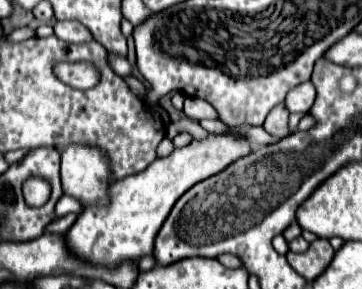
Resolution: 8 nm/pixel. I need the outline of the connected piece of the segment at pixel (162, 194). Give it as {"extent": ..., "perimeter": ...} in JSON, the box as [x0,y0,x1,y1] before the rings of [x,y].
{"extent":[66,133,252,267],"perimeter":[[[208,133],[204,139],[192,139],[188,147],[174,149],[168,157],[156,159],[144,171],[124,177],[112,185],[112,203],[108,207],[84,207],[74,227],[66,233],[68,247],[82,261],[114,267],[122,261],[138,261],[154,249],[156,233],[168,217],[174,203],[196,183],[218,175],[236,159],[252,153],[246,137],[238,133]]]}

